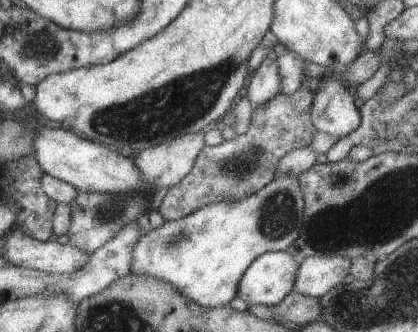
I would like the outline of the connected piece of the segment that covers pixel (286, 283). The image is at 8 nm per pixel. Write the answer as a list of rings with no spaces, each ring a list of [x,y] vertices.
[[[288,249],[262,254],[244,272],[238,298],[248,305],[276,306],[294,291],[300,265]]]

